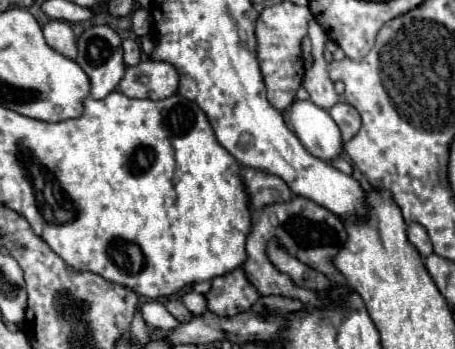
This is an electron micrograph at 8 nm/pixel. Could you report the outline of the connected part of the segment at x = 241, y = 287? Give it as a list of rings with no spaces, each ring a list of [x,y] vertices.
[[[242,268],[234,270],[232,274],[212,278],[210,290],[206,296],[206,306],[210,312],[218,316],[236,316],[244,310],[248,310],[256,300],[258,292],[248,282]]]

